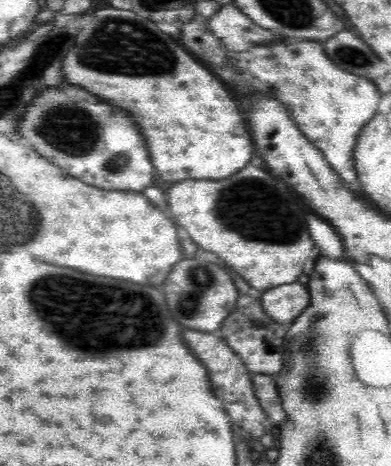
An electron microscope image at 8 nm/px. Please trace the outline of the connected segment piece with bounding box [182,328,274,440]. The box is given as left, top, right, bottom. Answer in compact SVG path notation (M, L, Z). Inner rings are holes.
M184 328L182 338L184 338L186 346L194 352L194 356L206 366L214 394L222 402L222 406L228 412L228 416L232 418L232 422L238 428L242 428L248 437L258 440L264 434L269 434L274 425L268 421L268 416L257 401L251 381L251 373L245 368L241 358L225 344L225 341L217 335L214 336L214 334L216 333Z

